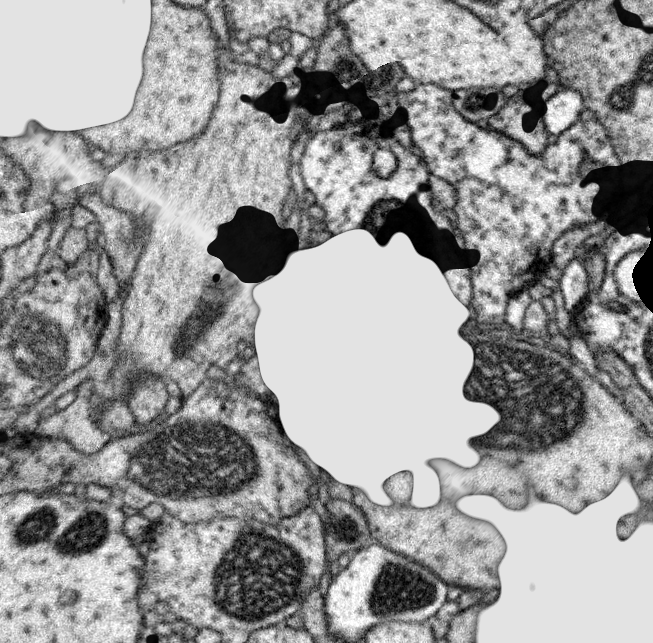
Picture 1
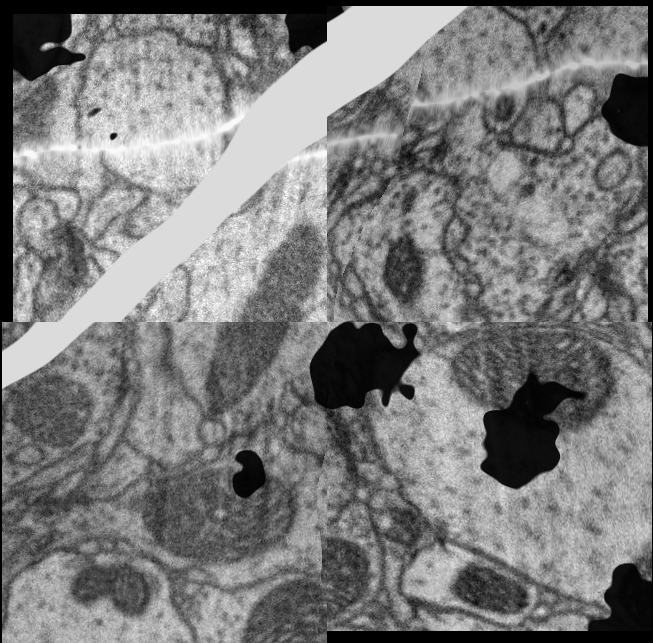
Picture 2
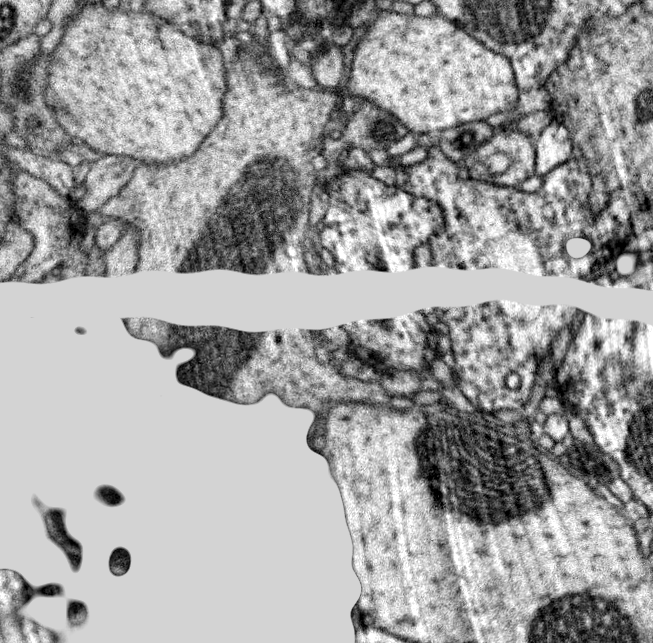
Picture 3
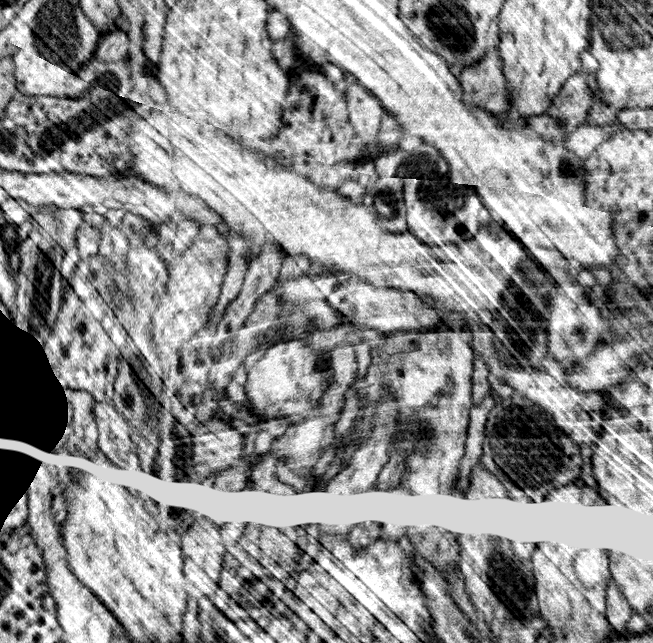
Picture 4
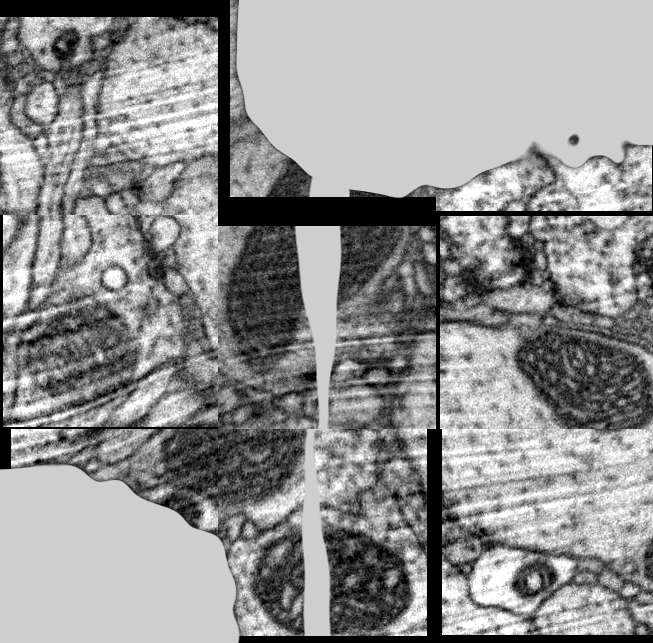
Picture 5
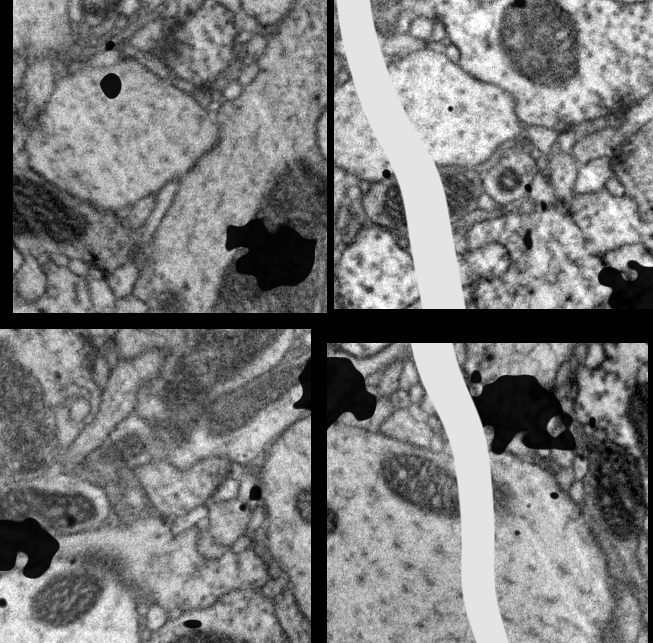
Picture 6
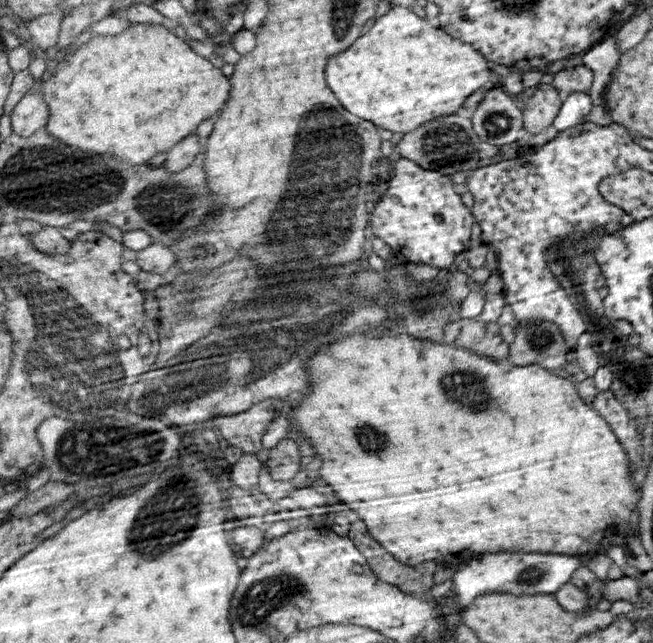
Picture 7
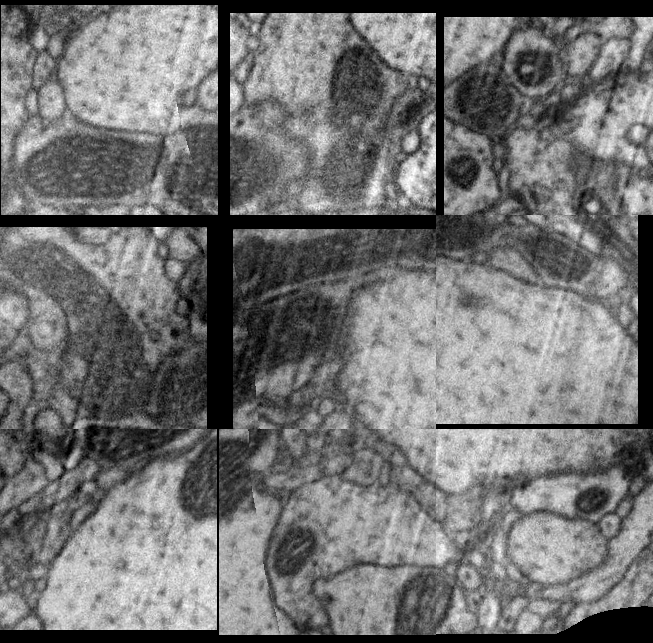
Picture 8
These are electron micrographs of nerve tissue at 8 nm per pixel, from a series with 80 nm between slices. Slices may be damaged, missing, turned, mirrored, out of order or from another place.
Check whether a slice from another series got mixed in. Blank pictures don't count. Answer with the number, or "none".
4

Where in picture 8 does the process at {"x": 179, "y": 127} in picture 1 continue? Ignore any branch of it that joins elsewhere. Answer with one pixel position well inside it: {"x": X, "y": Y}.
{"x": 149, "y": 66}

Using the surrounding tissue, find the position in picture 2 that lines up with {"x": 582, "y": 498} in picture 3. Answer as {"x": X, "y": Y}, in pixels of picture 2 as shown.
{"x": 632, "y": 381}

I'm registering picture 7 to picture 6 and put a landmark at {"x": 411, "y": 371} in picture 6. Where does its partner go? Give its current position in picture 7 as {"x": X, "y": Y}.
{"x": 477, "y": 275}

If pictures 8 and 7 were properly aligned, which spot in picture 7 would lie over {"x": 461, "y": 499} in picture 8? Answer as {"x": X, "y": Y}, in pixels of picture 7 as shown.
{"x": 415, "y": 566}

